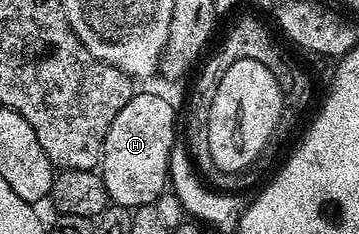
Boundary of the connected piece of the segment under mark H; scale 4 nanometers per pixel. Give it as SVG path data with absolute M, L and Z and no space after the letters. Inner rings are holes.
M134 92L133 97L115 115L101 147L99 176L110 202L117 205L152 206L166 192L169 178L169 156L173 134L173 105L157 93Z

